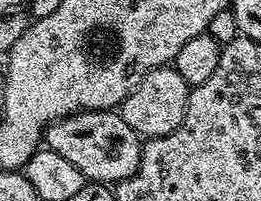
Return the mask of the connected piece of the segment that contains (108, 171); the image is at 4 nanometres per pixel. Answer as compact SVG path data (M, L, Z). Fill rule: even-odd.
M118 110L78 111L75 115L66 115L48 125L45 132L46 150L61 153L77 169L81 169L84 180L104 185L114 185L123 179L133 177L141 161L141 136L119 116Z

